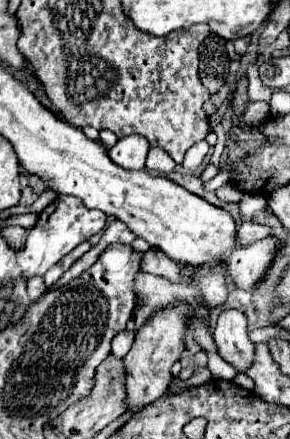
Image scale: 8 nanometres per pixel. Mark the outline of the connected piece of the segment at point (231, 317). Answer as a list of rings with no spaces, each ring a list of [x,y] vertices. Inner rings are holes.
[[[235,308],[223,310],[217,318],[213,340],[219,348],[219,354],[237,370],[245,370],[253,362],[255,344],[247,336],[247,318],[243,312]]]

